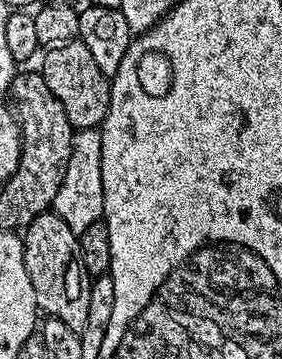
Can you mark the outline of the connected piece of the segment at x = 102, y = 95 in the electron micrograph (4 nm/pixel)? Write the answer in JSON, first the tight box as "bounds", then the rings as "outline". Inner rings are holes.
{"bounds":[39,39,111,130],"outline":[[[79,39],[65,41],[62,45],[46,48],[44,53],[39,66],[41,78],[47,83],[47,87],[51,87],[51,95],[59,99],[59,103],[63,103],[63,111],[74,130],[98,128],[105,122],[109,110],[111,81],[103,71],[99,71],[91,51],[87,51],[87,43]]]}

